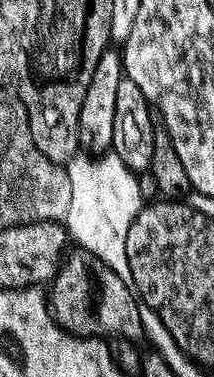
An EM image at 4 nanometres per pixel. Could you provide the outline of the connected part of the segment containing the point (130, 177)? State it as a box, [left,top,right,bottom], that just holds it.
[63,152,145,286]

